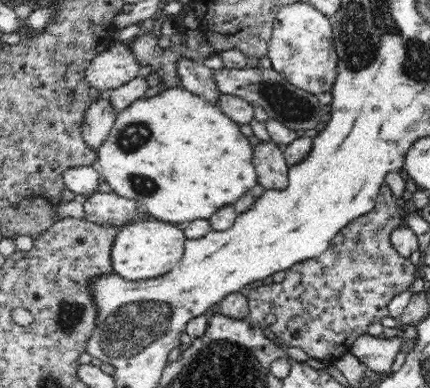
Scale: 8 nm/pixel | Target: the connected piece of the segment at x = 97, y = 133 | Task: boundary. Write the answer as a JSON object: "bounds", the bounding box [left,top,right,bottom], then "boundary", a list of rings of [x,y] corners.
{"bounds":[82,92,117,151],"boundary":[[[109,92],[101,93],[86,110],[82,125],[84,142],[96,151],[100,148],[100,144],[108,138],[117,116],[116,109],[108,95]]]}

